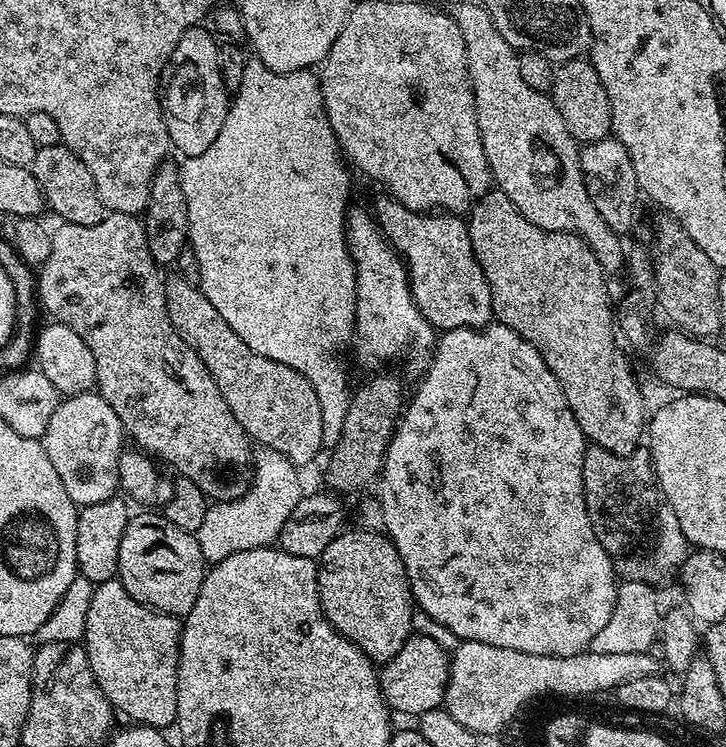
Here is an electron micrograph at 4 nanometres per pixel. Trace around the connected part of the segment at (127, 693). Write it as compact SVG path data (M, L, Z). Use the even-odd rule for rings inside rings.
M119 579L96 585L82 643L102 694L119 715L121 712L132 719L129 721L149 728L168 730L175 725L181 627L177 617L155 612L130 598Z

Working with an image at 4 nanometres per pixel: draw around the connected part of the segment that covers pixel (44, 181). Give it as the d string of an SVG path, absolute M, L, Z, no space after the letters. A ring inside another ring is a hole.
M64 143L37 148L36 157L30 167L44 195L45 205L49 209L53 208L63 223L94 226L104 220L106 209L102 198L98 198L94 174L90 174L86 162L82 162L82 158L78 158L78 154L71 152Z

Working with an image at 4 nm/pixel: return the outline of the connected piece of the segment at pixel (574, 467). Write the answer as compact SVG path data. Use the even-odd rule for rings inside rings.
M499 322L487 324L484 328L455 328L443 333L434 345L431 360L428 373L421 378L416 393L413 396L411 393L396 425L396 433L392 435L388 453L384 456L384 467L378 477L383 531L394 542L406 566L415 607L446 626L446 630L450 630L461 642L477 640L490 646L522 650L526 654L551 656L573 656L585 651L614 612L618 568L612 565L614 557L595 538L590 518L587 517L583 494L586 439L566 402L566 394L562 394L562 386L558 386L558 378L554 378L542 354L538 354L526 338Z

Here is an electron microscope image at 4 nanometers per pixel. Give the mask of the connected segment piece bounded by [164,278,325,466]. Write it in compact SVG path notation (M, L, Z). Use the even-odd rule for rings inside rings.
M169 279L164 285L170 322L174 322L174 330L178 330L182 342L186 342L186 346L190 346L190 350L202 358L206 370L210 370L222 398L226 398L226 406L230 406L230 414L238 418L238 426L242 426L249 441L255 442L261 449L277 451L297 466L310 463L325 447L322 442L322 406L318 402L318 394L314 394L314 386L310 386L310 382L306 382L298 370L282 362L274 362L274 358L254 354L254 350L250 350L250 346L246 346L246 342L242 342L242 338L238 338L230 326L226 326L226 318L214 310L210 298L206 298L206 294L193 281L175 279Z

